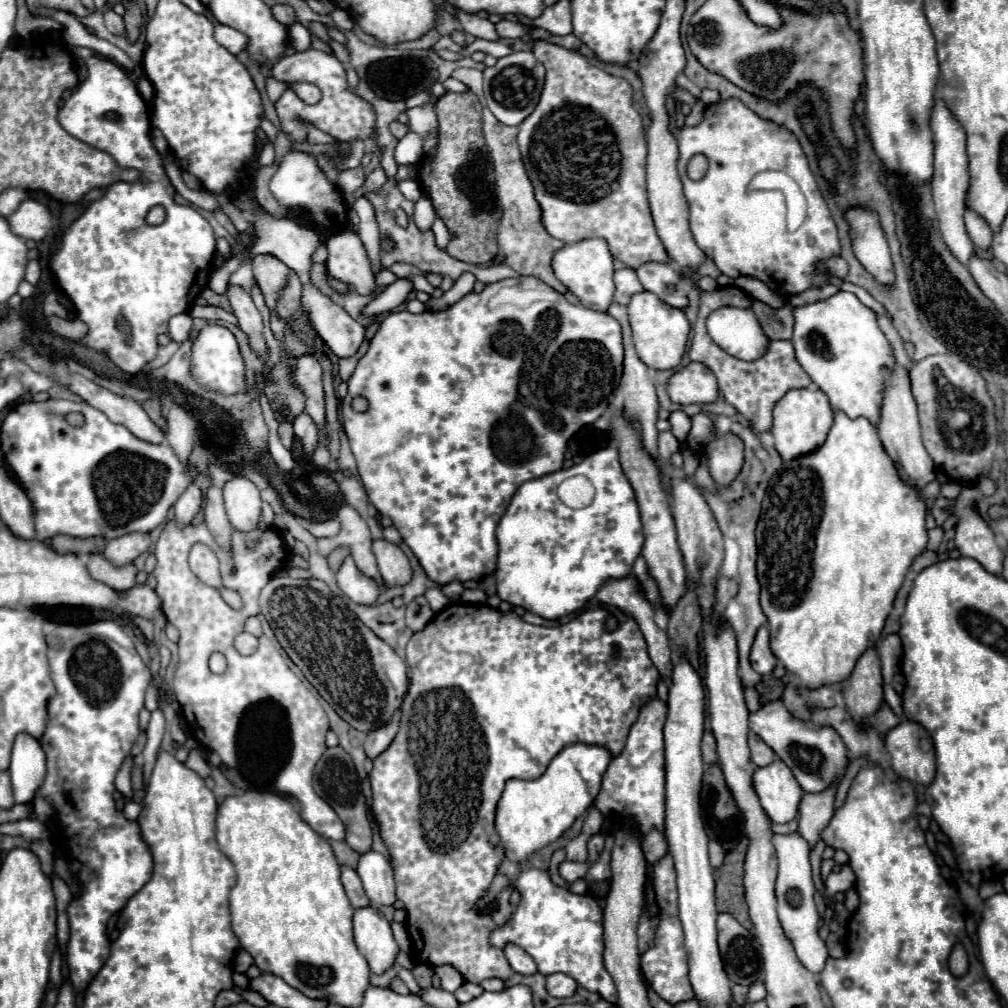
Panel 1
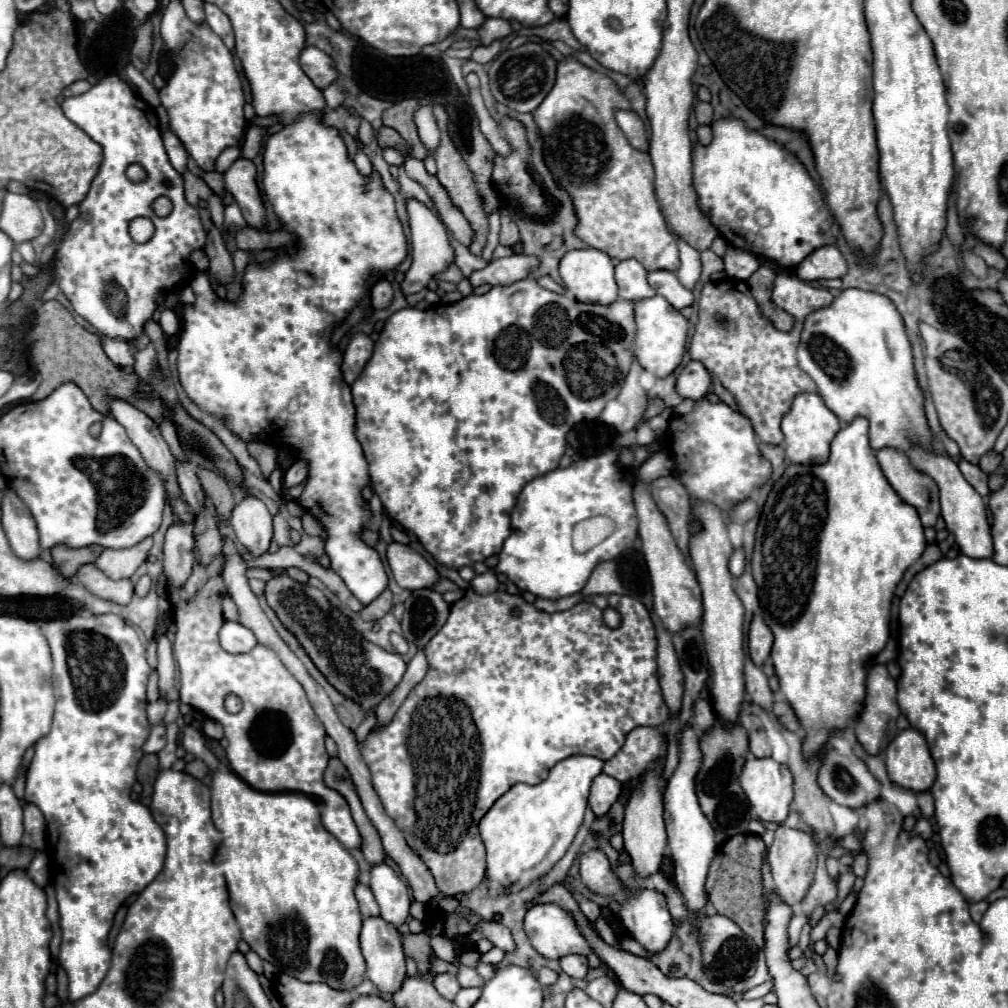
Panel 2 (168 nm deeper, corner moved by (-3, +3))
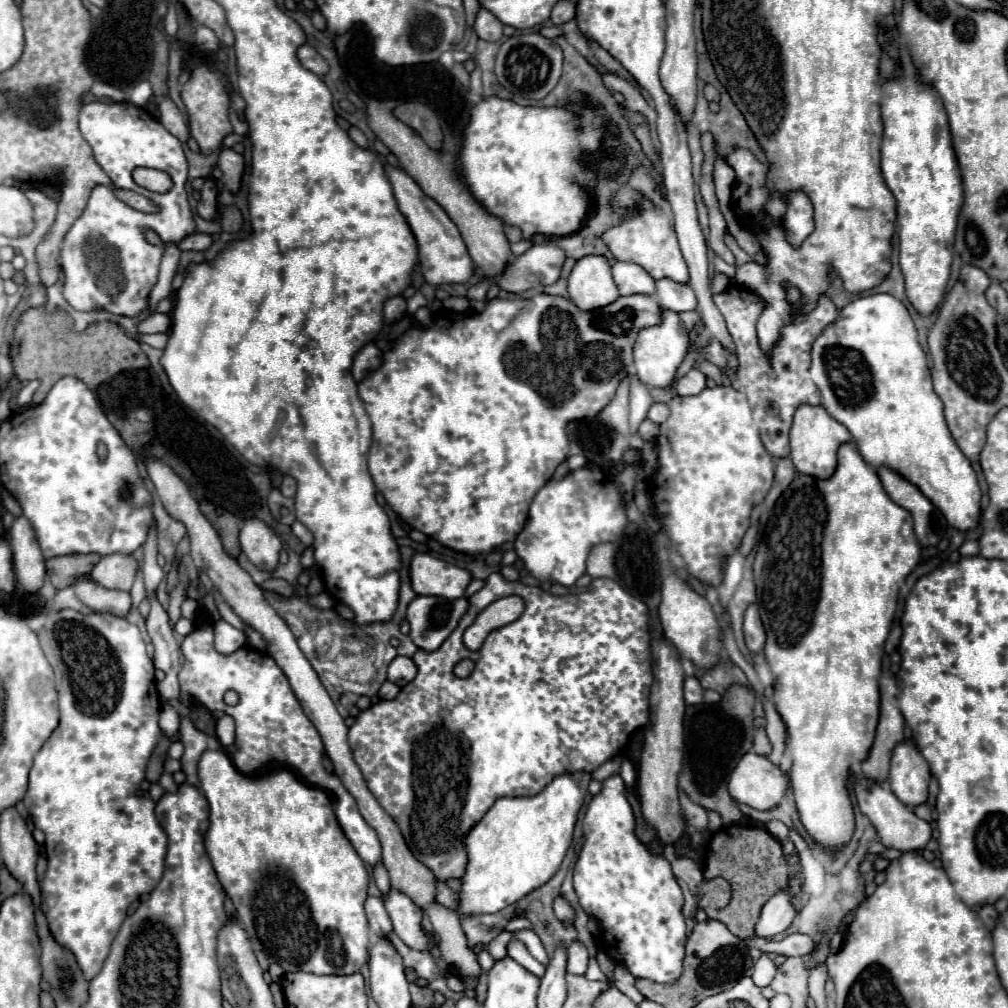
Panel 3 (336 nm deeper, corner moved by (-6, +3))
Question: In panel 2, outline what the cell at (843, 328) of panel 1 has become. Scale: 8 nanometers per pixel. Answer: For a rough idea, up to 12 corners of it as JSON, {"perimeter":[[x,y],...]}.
{"perimeter":[[846,289],[814,311],[800,367],[840,421],[864,417],[940,489],[968,557],[992,557],[986,505],[936,455],[896,305]]}

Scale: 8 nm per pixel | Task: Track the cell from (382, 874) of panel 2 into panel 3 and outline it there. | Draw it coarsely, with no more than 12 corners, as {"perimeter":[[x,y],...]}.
{"perimeter":[[391,889],[383,903],[393,931],[411,949],[431,947],[421,929],[421,909]]}

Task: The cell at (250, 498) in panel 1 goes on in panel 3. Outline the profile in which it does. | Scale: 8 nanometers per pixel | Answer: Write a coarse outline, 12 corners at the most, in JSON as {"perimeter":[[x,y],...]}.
{"perimeter":[[245,519],[239,541],[253,565],[275,569],[281,539],[265,521]]}

